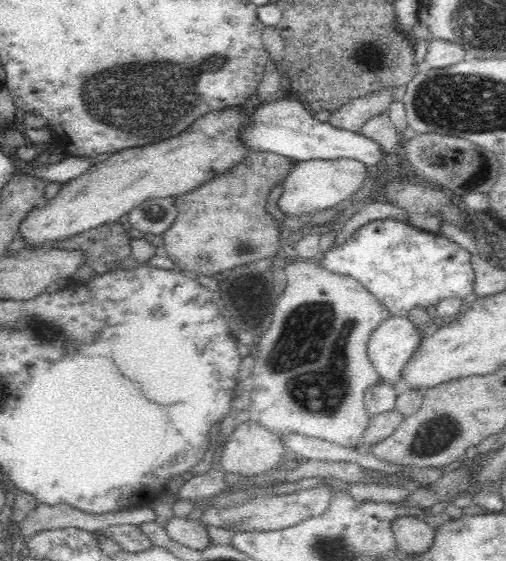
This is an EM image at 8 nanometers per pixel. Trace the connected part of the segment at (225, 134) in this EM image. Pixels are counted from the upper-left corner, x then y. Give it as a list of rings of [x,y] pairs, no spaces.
[[[228,107],[222,112],[208,114],[202,118],[198,118],[190,128],[187,128],[170,138],[170,140],[162,140],[162,142],[150,143],[141,147],[132,147],[122,149],[116,153],[110,154],[108,158],[100,160],[92,165],[84,174],[78,178],[69,180],[61,185],[57,194],[47,200],[42,207],[34,207],[28,210],[28,214],[22,218],[20,226],[18,226],[19,237],[28,247],[51,247],[52,242],[62,242],[63,240],[74,238],[81,232],[125,219],[127,212],[132,208],[136,208],[145,200],[153,198],[168,198],[194,190],[200,184],[226,172],[246,154],[249,153],[248,147],[244,147],[244,143],[240,141],[240,128],[242,124],[246,124],[250,120],[248,114],[240,112],[235,107]]]

